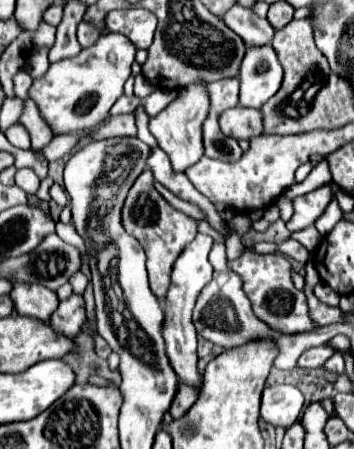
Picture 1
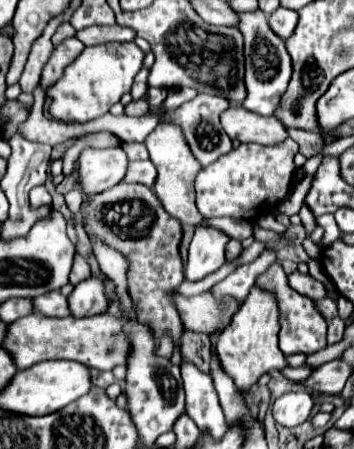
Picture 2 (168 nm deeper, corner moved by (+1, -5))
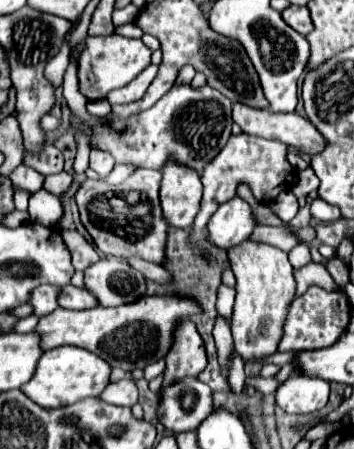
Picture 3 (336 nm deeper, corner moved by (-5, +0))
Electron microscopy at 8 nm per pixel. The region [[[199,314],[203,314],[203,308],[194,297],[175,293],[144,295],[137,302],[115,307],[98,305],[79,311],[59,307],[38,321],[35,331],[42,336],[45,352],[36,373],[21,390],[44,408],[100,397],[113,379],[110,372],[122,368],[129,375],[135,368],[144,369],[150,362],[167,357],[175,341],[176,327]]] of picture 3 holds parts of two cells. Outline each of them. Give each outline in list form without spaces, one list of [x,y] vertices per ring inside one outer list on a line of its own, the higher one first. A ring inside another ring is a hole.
[[[156,293],[115,307],[98,305],[79,311],[59,307],[40,317],[35,331],[42,336],[45,351],[59,346],[78,346],[100,355],[115,371],[122,368],[129,375],[135,368],[144,369],[150,362],[167,357],[175,341],[176,327],[199,314],[203,314],[203,308],[194,297]]]
[[[59,346],[44,352],[36,367],[36,373],[21,386],[21,390],[44,408],[72,405],[85,398],[100,397],[113,379],[110,372],[114,373],[115,370],[106,360],[100,358],[100,355],[78,346]]]

